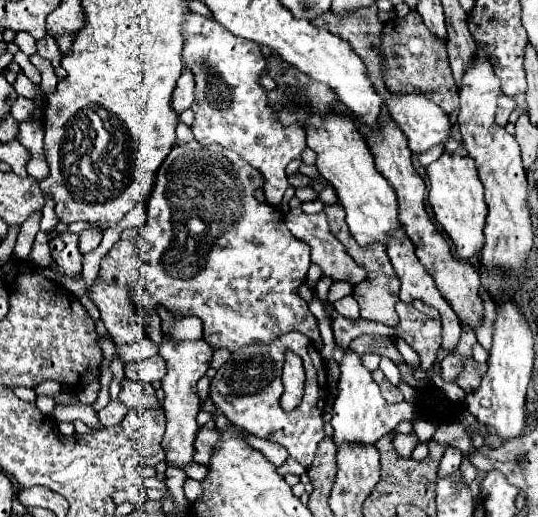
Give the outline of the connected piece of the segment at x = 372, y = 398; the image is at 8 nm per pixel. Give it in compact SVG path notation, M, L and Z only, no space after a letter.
M345 350L345 356L339 362L339 370L341 370L339 384L337 384L339 394L335 398L333 420L331 420L331 426L335 430L333 440L337 444L343 444L343 442L375 444L381 436L393 432L399 422L417 418L417 406L415 404L411 406L409 402L401 402L401 404L385 402L385 398L379 392L379 386L371 378L371 372L363 366L361 356L355 354L353 350Z

